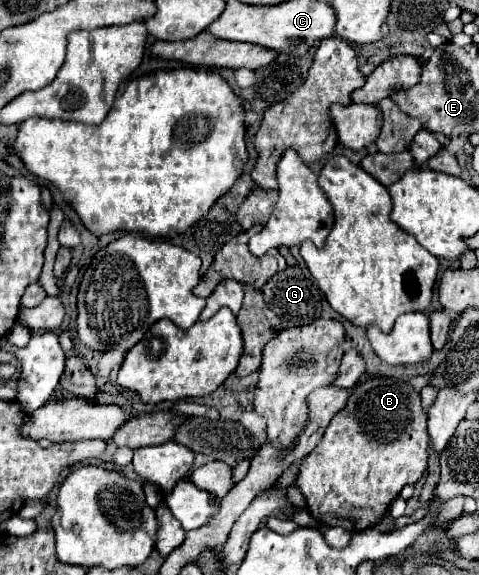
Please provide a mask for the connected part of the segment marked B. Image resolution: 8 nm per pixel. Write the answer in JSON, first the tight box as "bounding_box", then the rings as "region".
{"bounding_box":[296,378,430,532],"region":[[[370,378],[352,388],[346,406],[332,418],[318,446],[302,460],[296,476],[296,486],[306,498],[310,514],[326,524],[340,526],[348,532],[362,532],[374,528],[390,508],[390,502],[400,496],[406,484],[416,484],[428,468],[430,436],[426,430],[426,412],[422,408],[420,392],[408,382],[394,378]]]}

